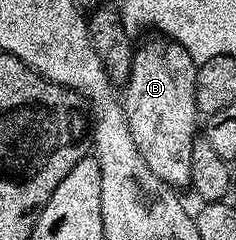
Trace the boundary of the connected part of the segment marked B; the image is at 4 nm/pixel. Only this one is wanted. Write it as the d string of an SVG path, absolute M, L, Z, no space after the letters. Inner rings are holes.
M160 34L154 37L154 40L149 40L146 44L136 45L130 76L123 84L125 117L129 123L131 138L135 138L135 150L143 154L143 162L147 162L147 166L151 166L151 171L159 174L163 182L167 182L172 188L184 190L190 187L191 150L199 132L199 120L197 124L199 111L195 102L195 78L198 65L191 58L191 54L187 54L187 50L183 50L183 46L179 46L174 40Z

